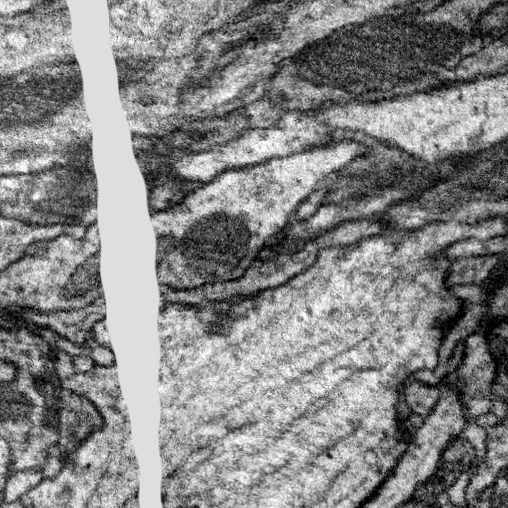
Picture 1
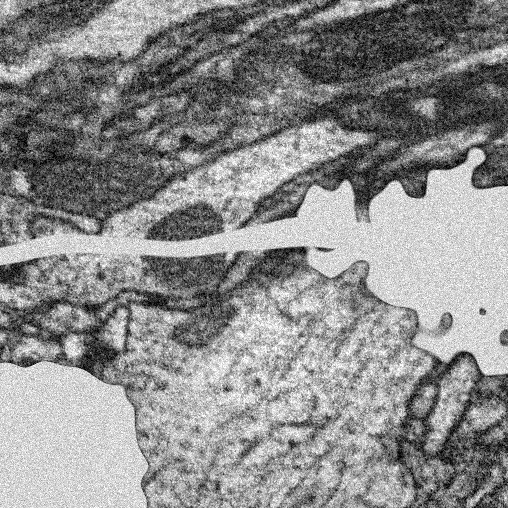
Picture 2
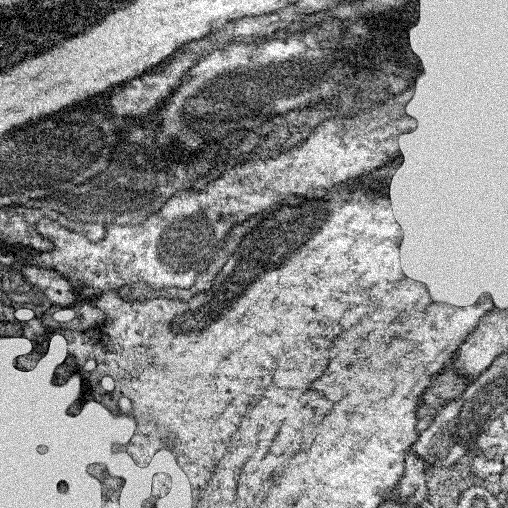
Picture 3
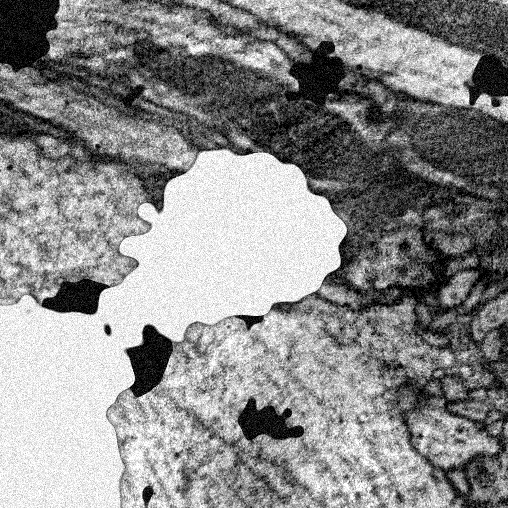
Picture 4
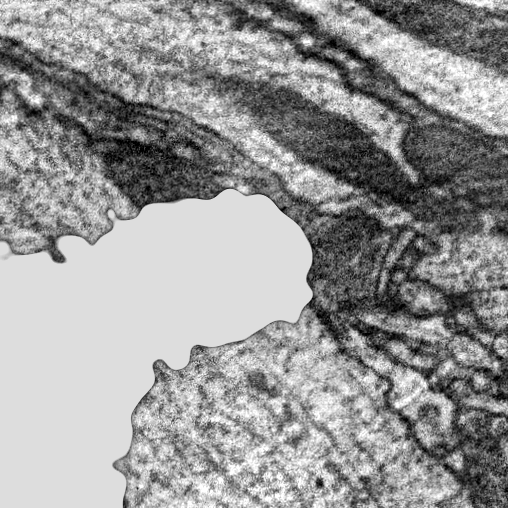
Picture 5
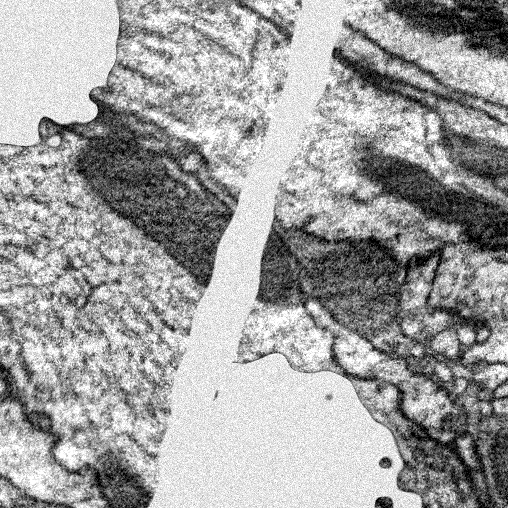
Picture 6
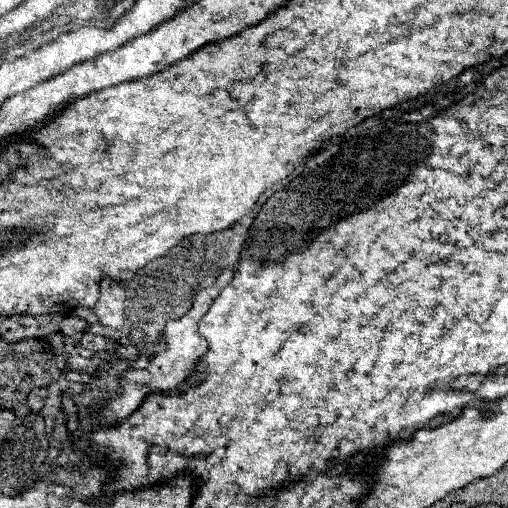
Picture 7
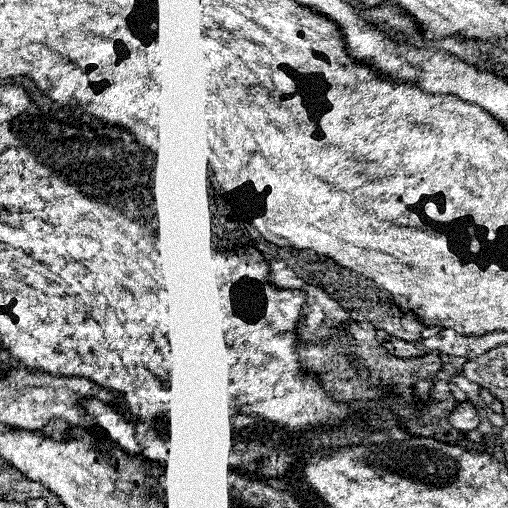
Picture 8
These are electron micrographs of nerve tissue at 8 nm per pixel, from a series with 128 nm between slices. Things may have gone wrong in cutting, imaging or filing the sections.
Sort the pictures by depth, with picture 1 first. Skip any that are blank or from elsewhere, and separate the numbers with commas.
1, 2, 3, 4, 5, 6, 7, 8

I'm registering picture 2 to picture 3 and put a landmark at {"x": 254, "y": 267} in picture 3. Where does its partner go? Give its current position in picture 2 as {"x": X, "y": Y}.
{"x": 260, "y": 278}

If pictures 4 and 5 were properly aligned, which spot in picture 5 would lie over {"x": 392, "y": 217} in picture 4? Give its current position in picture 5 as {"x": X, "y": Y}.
{"x": 387, "y": 218}

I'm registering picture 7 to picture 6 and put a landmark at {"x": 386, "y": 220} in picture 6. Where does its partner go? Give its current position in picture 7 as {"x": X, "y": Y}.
{"x": 145, "y": 213}

